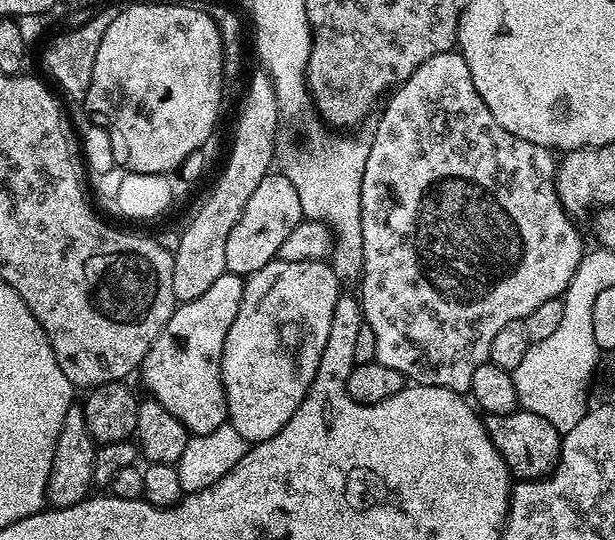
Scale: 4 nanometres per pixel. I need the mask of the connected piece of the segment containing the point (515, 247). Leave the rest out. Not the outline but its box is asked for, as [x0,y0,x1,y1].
[361,50,585,394]

